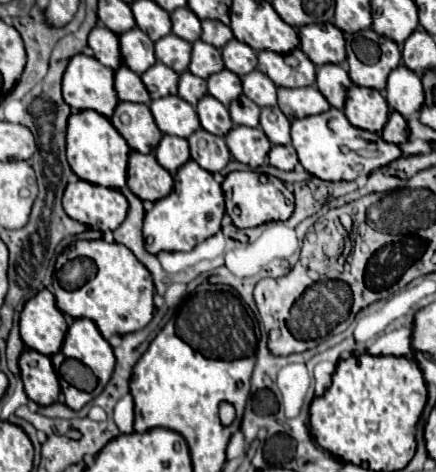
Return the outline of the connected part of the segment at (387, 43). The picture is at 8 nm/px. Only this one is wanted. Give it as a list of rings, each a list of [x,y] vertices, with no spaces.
[[[348,37],[348,45],[346,45],[348,75],[350,75],[352,83],[356,83],[356,85],[384,91],[386,77],[392,69],[398,67],[402,55],[400,55],[398,45],[388,37],[372,39],[372,45],[376,47],[378,55],[368,57],[368,59],[360,59],[354,51],[354,37],[352,39]]]

